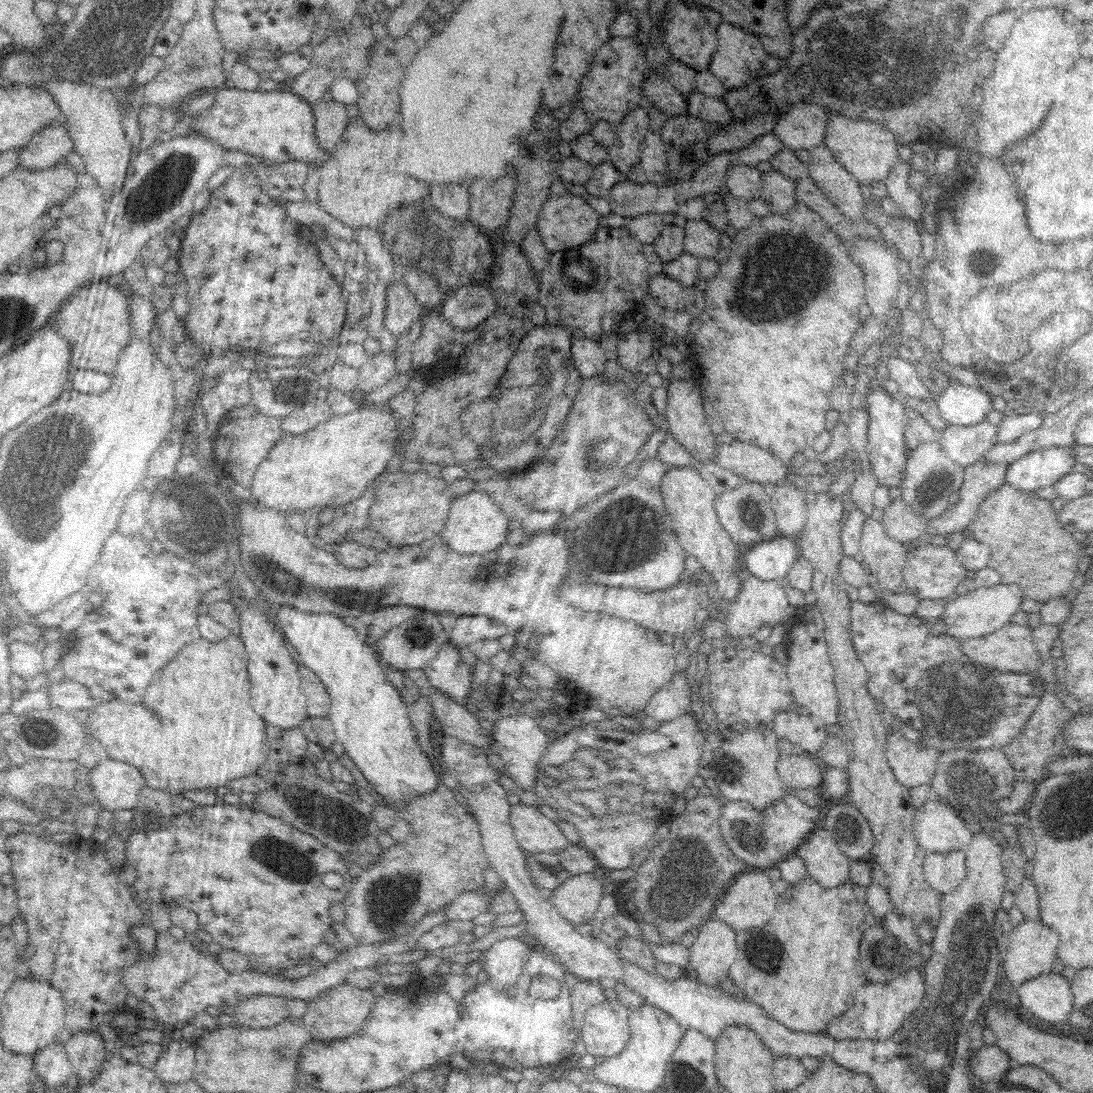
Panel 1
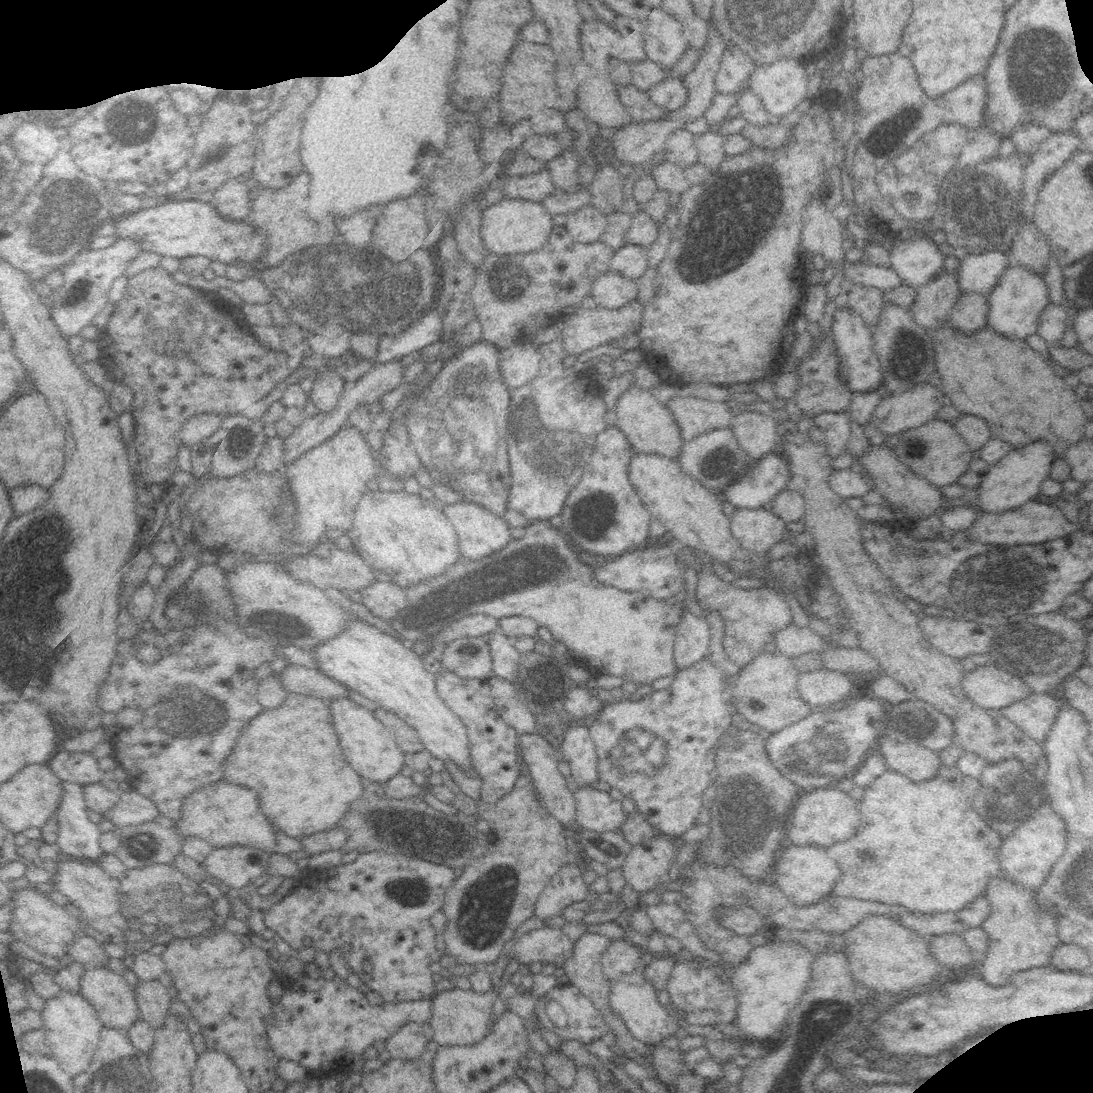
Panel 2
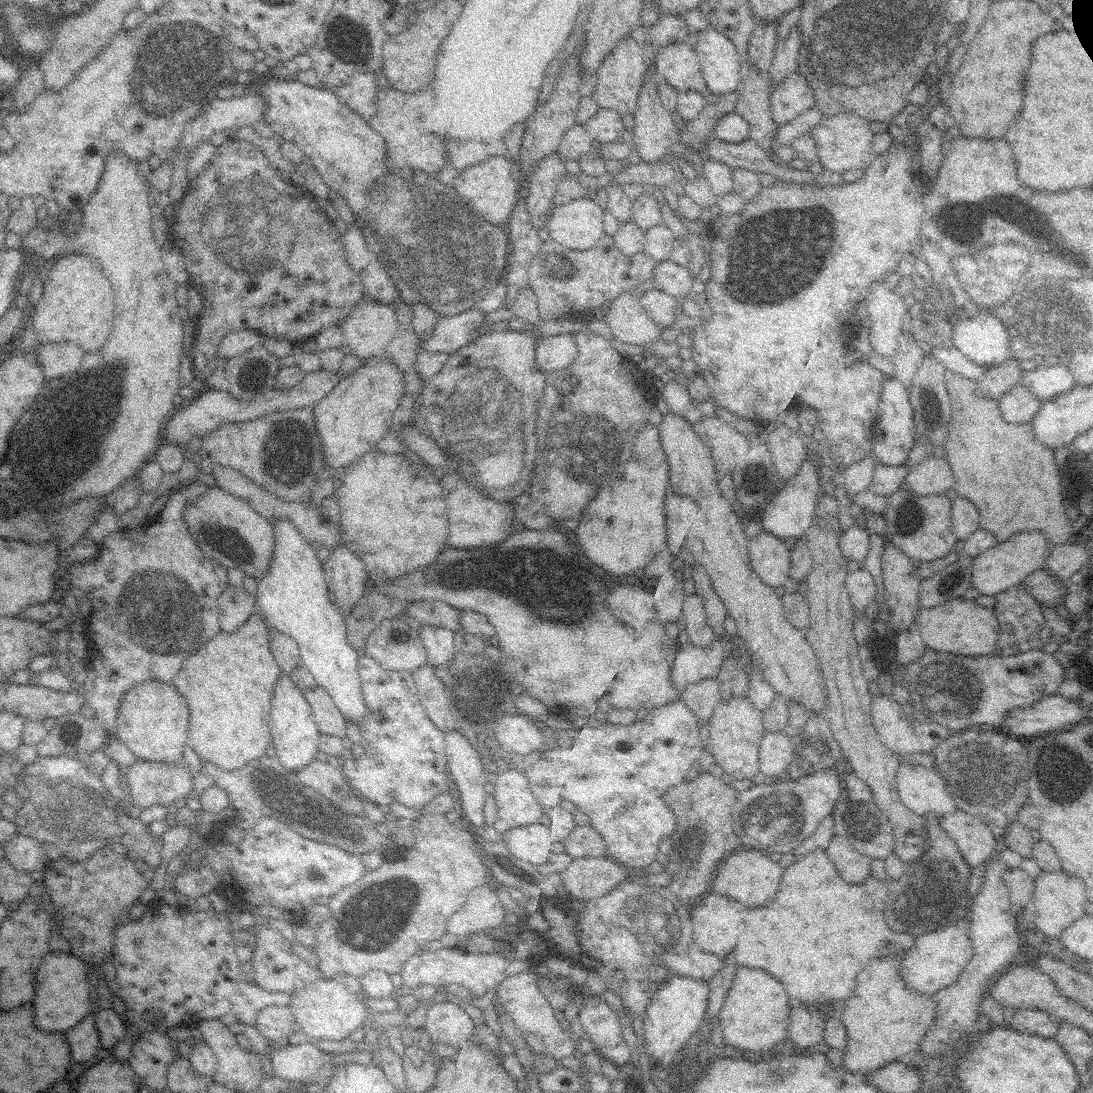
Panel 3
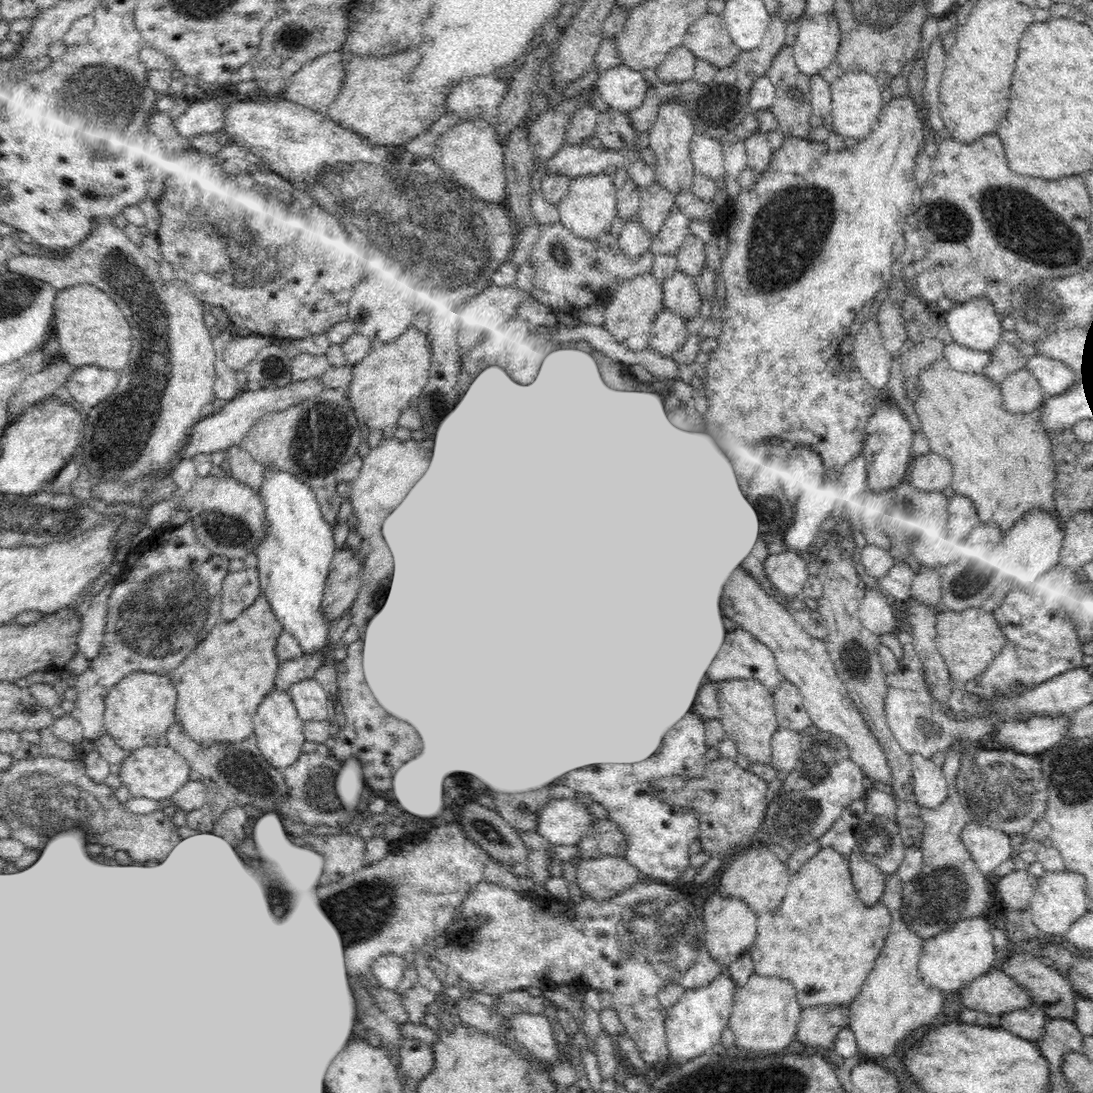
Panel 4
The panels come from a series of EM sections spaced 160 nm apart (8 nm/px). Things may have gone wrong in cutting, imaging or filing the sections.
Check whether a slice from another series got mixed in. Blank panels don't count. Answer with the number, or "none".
none

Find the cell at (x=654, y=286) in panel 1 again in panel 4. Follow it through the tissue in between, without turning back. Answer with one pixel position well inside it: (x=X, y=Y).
(x=669, y=332)

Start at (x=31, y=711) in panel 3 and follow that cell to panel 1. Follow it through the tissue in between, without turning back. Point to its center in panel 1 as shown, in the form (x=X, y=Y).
(x=69, y=695)

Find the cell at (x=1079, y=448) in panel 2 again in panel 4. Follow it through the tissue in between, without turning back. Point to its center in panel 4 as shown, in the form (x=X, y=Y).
(x=1081, y=543)

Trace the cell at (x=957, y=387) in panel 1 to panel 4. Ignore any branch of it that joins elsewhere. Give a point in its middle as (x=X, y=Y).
(x=977, y=325)

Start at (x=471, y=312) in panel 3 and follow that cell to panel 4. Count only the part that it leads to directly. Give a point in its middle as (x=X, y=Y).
(x=487, y=313)

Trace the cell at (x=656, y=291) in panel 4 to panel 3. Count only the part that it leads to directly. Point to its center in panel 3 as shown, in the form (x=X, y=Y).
(x=627, y=322)

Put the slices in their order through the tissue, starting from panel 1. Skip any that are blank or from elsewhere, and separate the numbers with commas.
1, 2, 3, 4

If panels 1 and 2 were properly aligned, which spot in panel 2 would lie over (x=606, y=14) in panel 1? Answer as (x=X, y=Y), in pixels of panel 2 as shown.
(x=500, y=25)

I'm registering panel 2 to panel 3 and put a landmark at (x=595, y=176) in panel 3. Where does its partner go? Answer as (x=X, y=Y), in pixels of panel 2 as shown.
(x=541, y=168)

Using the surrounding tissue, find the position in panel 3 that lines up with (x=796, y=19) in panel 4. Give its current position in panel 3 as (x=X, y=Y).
(x=775, y=55)

